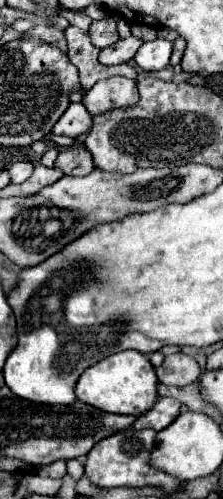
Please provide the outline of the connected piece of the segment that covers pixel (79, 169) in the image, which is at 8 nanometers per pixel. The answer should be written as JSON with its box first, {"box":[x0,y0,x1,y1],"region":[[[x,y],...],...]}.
{"box":[55,148,95,176],"region":[[[69,148],[57,156],[55,168],[59,168],[67,176],[87,176],[95,170],[95,164],[91,152],[87,152],[85,148]]]}

